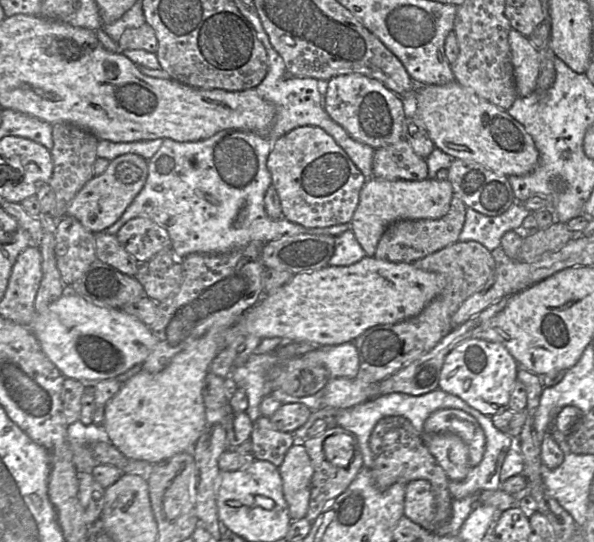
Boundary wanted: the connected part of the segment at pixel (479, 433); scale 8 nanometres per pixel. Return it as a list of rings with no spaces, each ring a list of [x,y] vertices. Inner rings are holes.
[[[453,408],[434,411],[423,425],[423,433],[450,432],[459,436],[468,446],[469,464],[478,465],[485,451],[485,434],[478,421],[468,413]]]

